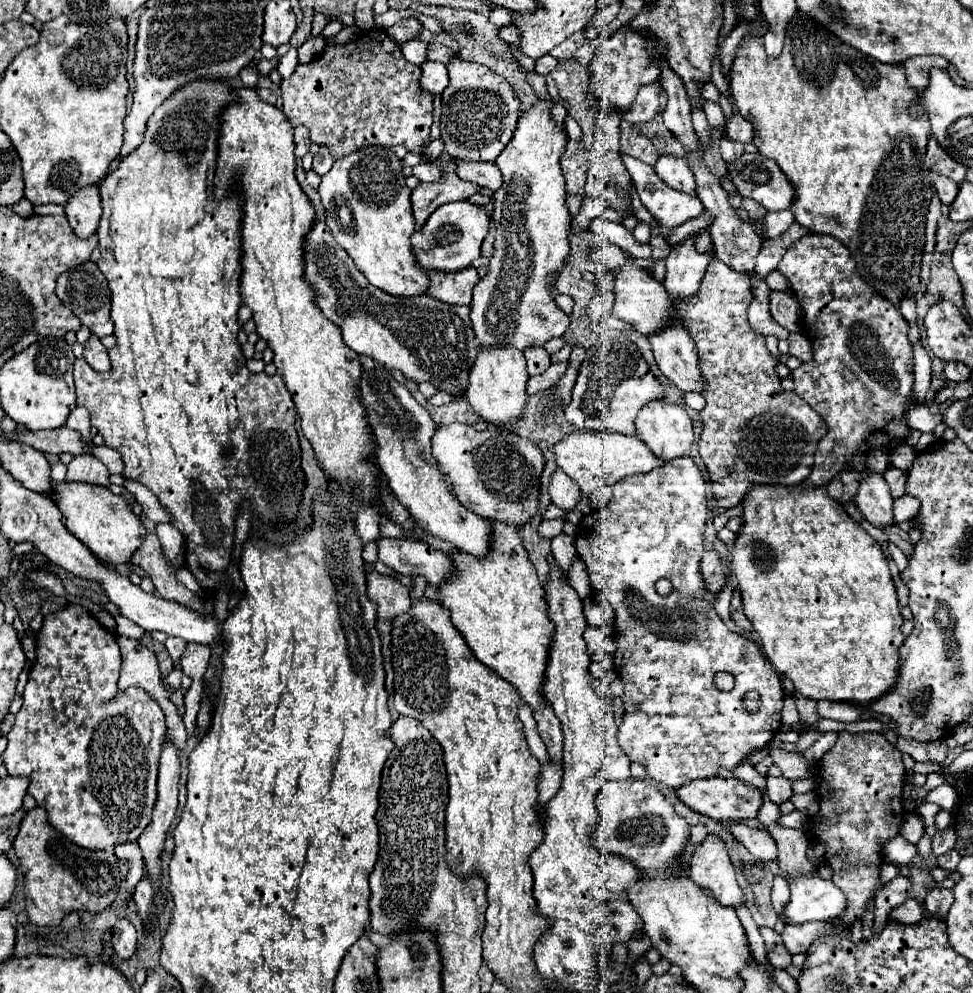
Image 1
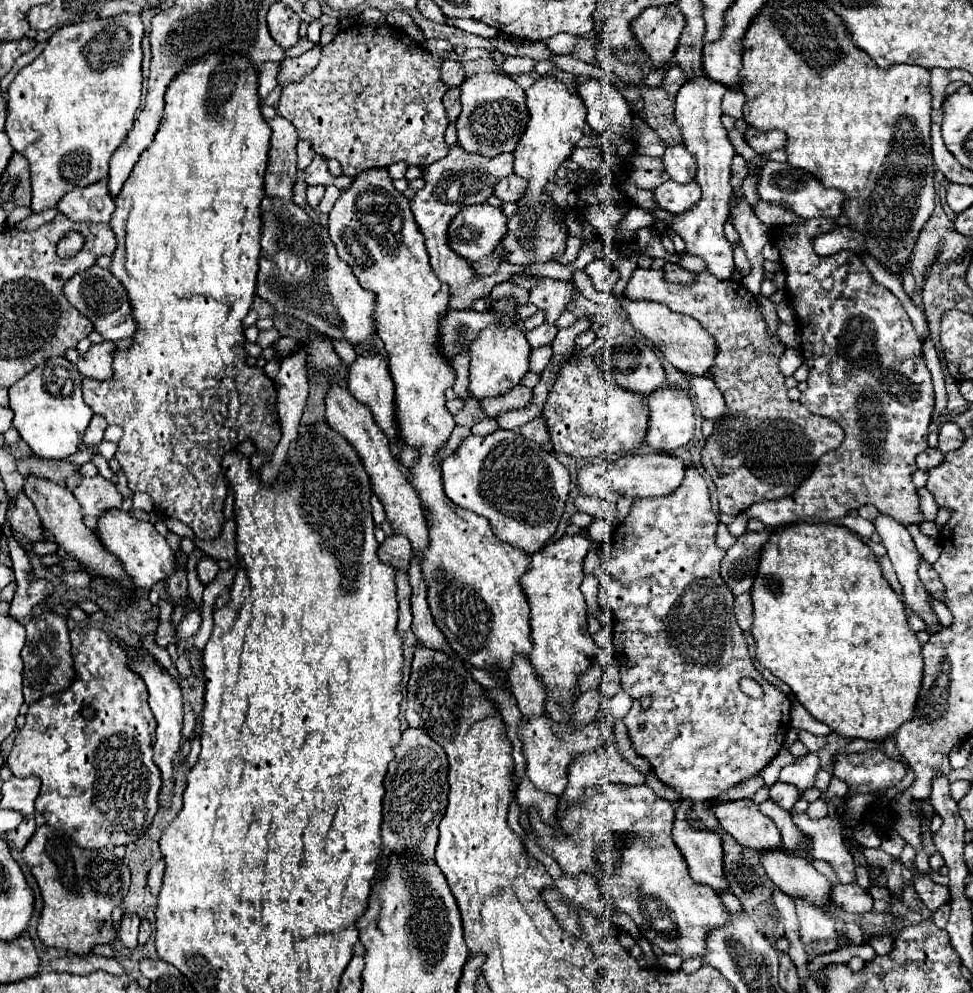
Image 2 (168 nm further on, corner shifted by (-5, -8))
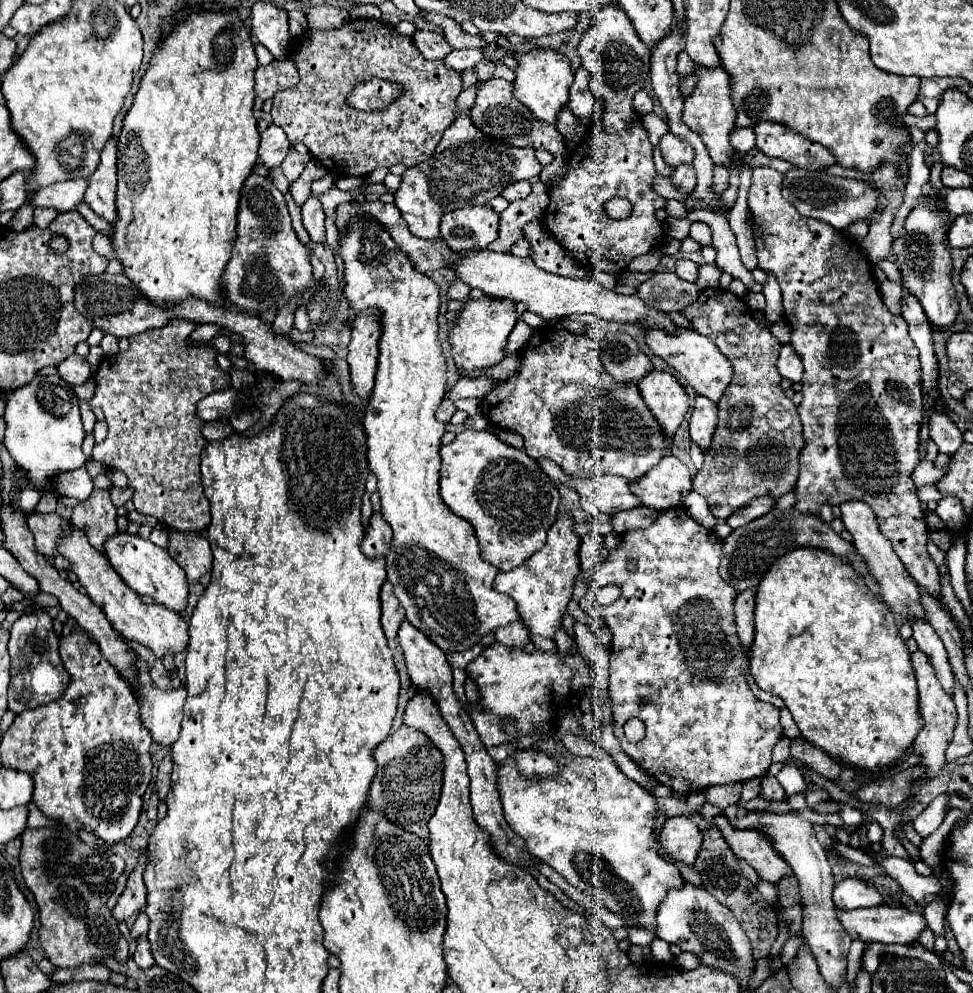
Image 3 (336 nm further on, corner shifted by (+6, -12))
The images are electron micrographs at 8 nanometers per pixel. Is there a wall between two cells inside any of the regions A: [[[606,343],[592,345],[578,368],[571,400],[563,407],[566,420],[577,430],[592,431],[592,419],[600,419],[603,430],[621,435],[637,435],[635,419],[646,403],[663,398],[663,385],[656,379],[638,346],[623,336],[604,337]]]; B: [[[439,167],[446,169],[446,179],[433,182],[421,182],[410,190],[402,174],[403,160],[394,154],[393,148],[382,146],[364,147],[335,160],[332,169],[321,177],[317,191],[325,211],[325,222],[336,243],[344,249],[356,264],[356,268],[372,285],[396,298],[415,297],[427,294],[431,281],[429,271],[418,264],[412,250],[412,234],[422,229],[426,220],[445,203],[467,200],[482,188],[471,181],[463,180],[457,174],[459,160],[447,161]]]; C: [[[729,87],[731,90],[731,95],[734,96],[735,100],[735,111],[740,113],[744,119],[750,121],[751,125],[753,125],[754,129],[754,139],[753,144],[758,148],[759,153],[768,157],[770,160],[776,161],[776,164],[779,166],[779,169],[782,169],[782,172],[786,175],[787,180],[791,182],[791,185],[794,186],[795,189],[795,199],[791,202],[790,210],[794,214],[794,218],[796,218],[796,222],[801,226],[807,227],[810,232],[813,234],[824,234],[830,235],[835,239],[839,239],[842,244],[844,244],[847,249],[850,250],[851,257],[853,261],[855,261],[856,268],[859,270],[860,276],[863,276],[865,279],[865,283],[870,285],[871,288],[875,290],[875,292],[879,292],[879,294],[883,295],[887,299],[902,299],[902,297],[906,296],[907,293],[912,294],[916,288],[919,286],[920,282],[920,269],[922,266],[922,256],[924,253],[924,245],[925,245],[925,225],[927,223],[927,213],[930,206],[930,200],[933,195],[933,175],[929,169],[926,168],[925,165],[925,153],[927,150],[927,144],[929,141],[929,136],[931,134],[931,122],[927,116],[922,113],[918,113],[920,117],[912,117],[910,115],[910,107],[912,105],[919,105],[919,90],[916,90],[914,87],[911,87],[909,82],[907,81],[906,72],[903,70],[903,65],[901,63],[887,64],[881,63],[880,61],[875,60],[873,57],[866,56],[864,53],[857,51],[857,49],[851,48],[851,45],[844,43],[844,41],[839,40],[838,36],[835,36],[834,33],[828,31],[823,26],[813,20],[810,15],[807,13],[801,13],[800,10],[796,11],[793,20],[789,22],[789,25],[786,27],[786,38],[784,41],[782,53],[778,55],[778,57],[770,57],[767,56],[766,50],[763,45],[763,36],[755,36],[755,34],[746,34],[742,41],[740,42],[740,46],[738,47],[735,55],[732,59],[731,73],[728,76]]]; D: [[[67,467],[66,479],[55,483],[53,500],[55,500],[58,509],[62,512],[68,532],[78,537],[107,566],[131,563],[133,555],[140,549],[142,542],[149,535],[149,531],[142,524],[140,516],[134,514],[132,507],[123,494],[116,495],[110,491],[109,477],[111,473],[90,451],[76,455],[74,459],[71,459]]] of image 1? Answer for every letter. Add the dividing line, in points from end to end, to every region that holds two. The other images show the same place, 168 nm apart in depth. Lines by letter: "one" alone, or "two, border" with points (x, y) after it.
A: one
B: two, border (411, 190), (409, 201), (415, 229)
C: one
D: two, border (65, 479), (67, 482), (77, 481), (108, 487)

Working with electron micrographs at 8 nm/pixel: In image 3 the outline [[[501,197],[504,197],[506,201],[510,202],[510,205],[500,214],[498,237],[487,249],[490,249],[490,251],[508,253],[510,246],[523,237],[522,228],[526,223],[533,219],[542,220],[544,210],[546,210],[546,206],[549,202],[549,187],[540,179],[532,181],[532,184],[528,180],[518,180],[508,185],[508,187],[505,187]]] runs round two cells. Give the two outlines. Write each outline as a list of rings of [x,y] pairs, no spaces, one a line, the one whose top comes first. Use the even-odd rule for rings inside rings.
[[[540,179],[532,181],[531,193],[525,199],[515,201],[500,214],[498,237],[487,249],[508,253],[518,239],[523,237],[522,228],[533,219],[542,220],[549,202],[549,187]]]
[[[518,180],[508,187],[504,188],[504,192],[501,197],[504,197],[506,201],[513,203],[521,199],[525,199],[531,193],[531,183],[528,180]]]

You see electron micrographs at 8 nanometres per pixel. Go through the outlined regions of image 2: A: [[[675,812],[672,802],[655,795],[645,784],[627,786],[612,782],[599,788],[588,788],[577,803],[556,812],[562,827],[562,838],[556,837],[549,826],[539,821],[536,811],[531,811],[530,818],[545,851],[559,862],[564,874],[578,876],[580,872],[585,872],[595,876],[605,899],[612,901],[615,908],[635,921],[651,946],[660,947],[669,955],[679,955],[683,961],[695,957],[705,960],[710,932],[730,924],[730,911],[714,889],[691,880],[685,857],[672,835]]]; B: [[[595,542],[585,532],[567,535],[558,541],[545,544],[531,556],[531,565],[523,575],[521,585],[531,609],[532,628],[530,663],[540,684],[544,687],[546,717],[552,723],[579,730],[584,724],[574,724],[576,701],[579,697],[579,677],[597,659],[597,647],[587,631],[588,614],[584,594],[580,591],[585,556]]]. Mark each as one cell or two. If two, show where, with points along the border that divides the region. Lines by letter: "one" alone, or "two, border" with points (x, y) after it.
A: one
B: one

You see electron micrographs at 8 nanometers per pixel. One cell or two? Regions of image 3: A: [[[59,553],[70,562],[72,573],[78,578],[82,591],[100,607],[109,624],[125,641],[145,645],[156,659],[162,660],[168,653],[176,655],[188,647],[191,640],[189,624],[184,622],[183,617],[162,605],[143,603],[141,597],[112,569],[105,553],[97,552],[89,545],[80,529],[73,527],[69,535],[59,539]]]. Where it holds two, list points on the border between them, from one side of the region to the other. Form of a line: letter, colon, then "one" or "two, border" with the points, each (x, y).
A: one

